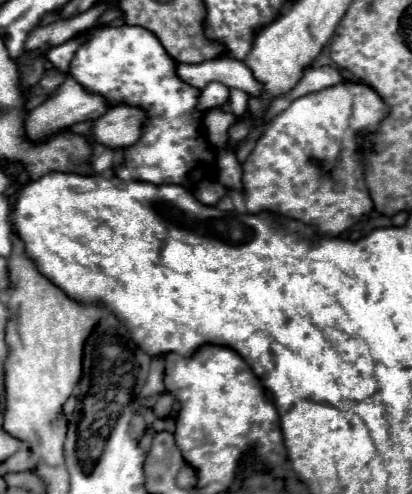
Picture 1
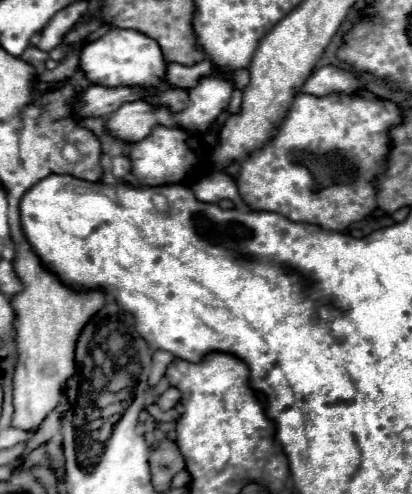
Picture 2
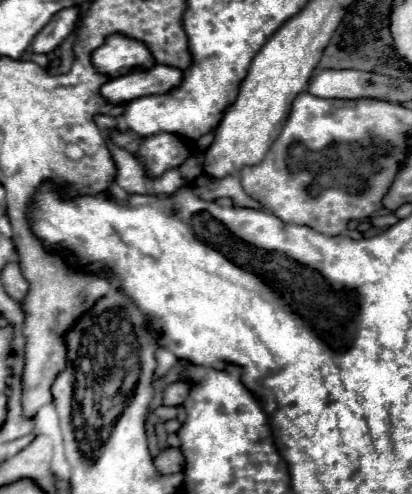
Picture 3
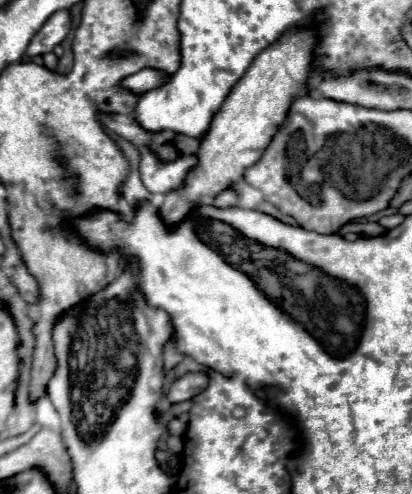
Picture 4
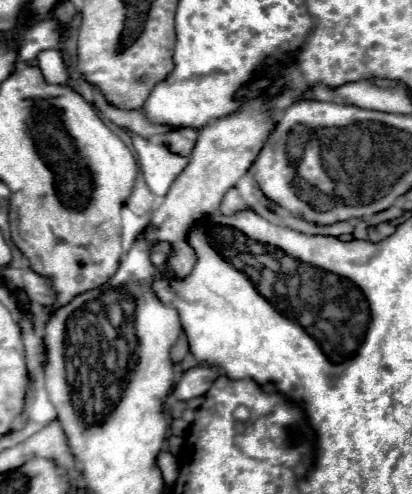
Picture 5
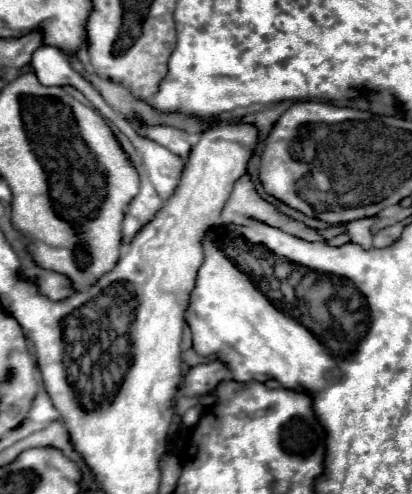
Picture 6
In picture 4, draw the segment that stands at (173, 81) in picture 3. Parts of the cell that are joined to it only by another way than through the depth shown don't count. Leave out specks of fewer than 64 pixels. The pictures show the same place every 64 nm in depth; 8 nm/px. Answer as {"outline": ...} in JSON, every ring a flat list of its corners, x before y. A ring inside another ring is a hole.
{"outline":[[144,68,136,74,130,74,126,76,122,82,120,82,120,88,126,90,126,92,132,92,136,96,148,92,148,90,154,90,154,88,160,88,164,86,166,82,170,80,170,74,162,72,162,70,156,70,156,68]]}

